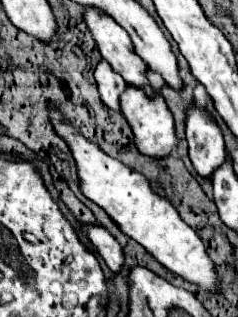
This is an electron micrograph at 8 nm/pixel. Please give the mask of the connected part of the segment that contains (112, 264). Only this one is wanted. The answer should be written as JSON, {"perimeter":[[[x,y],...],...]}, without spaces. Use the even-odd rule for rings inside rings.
{"perimeter":[[[82,223],[80,229],[86,233],[86,237],[96,247],[98,255],[106,261],[106,265],[116,273],[124,263],[124,253],[118,241],[102,225],[96,225],[96,223]]]}

